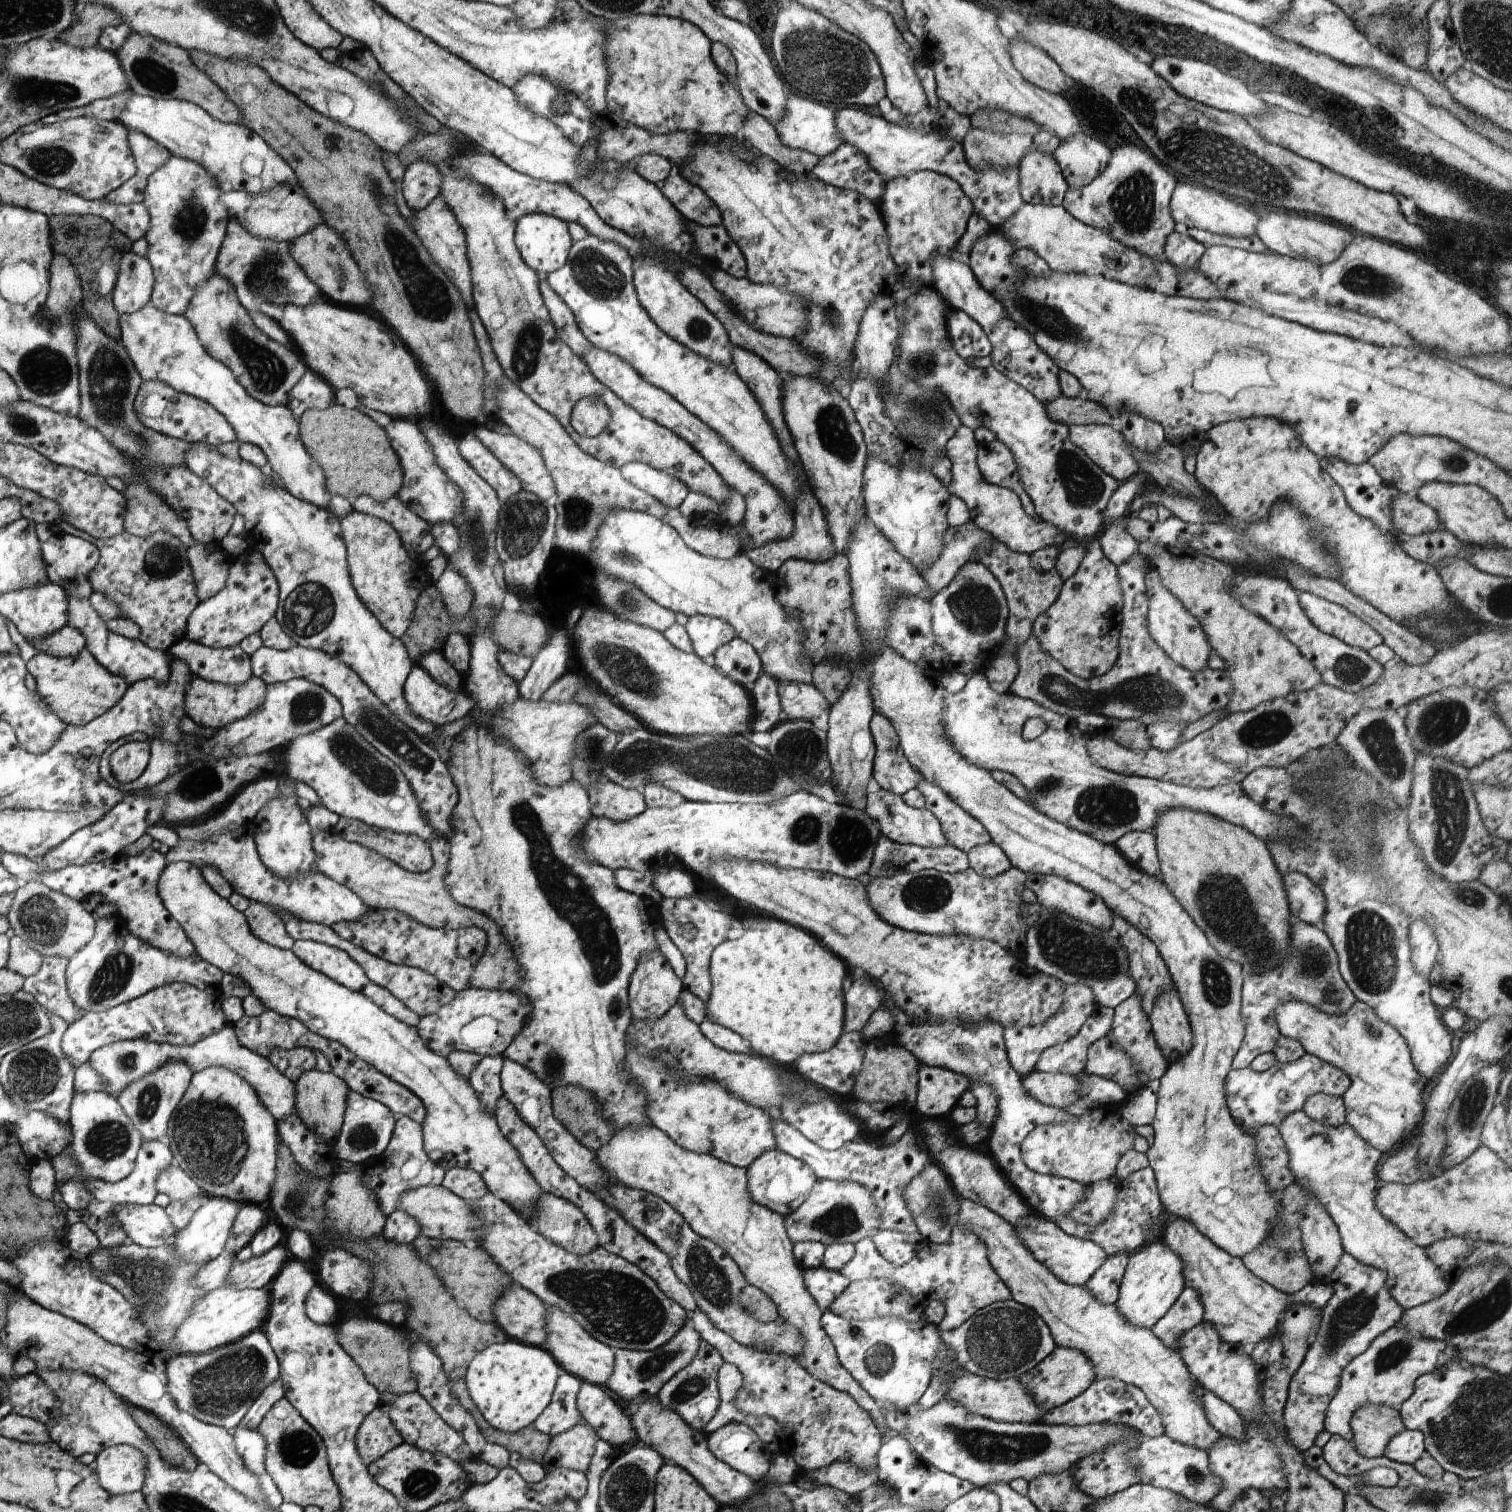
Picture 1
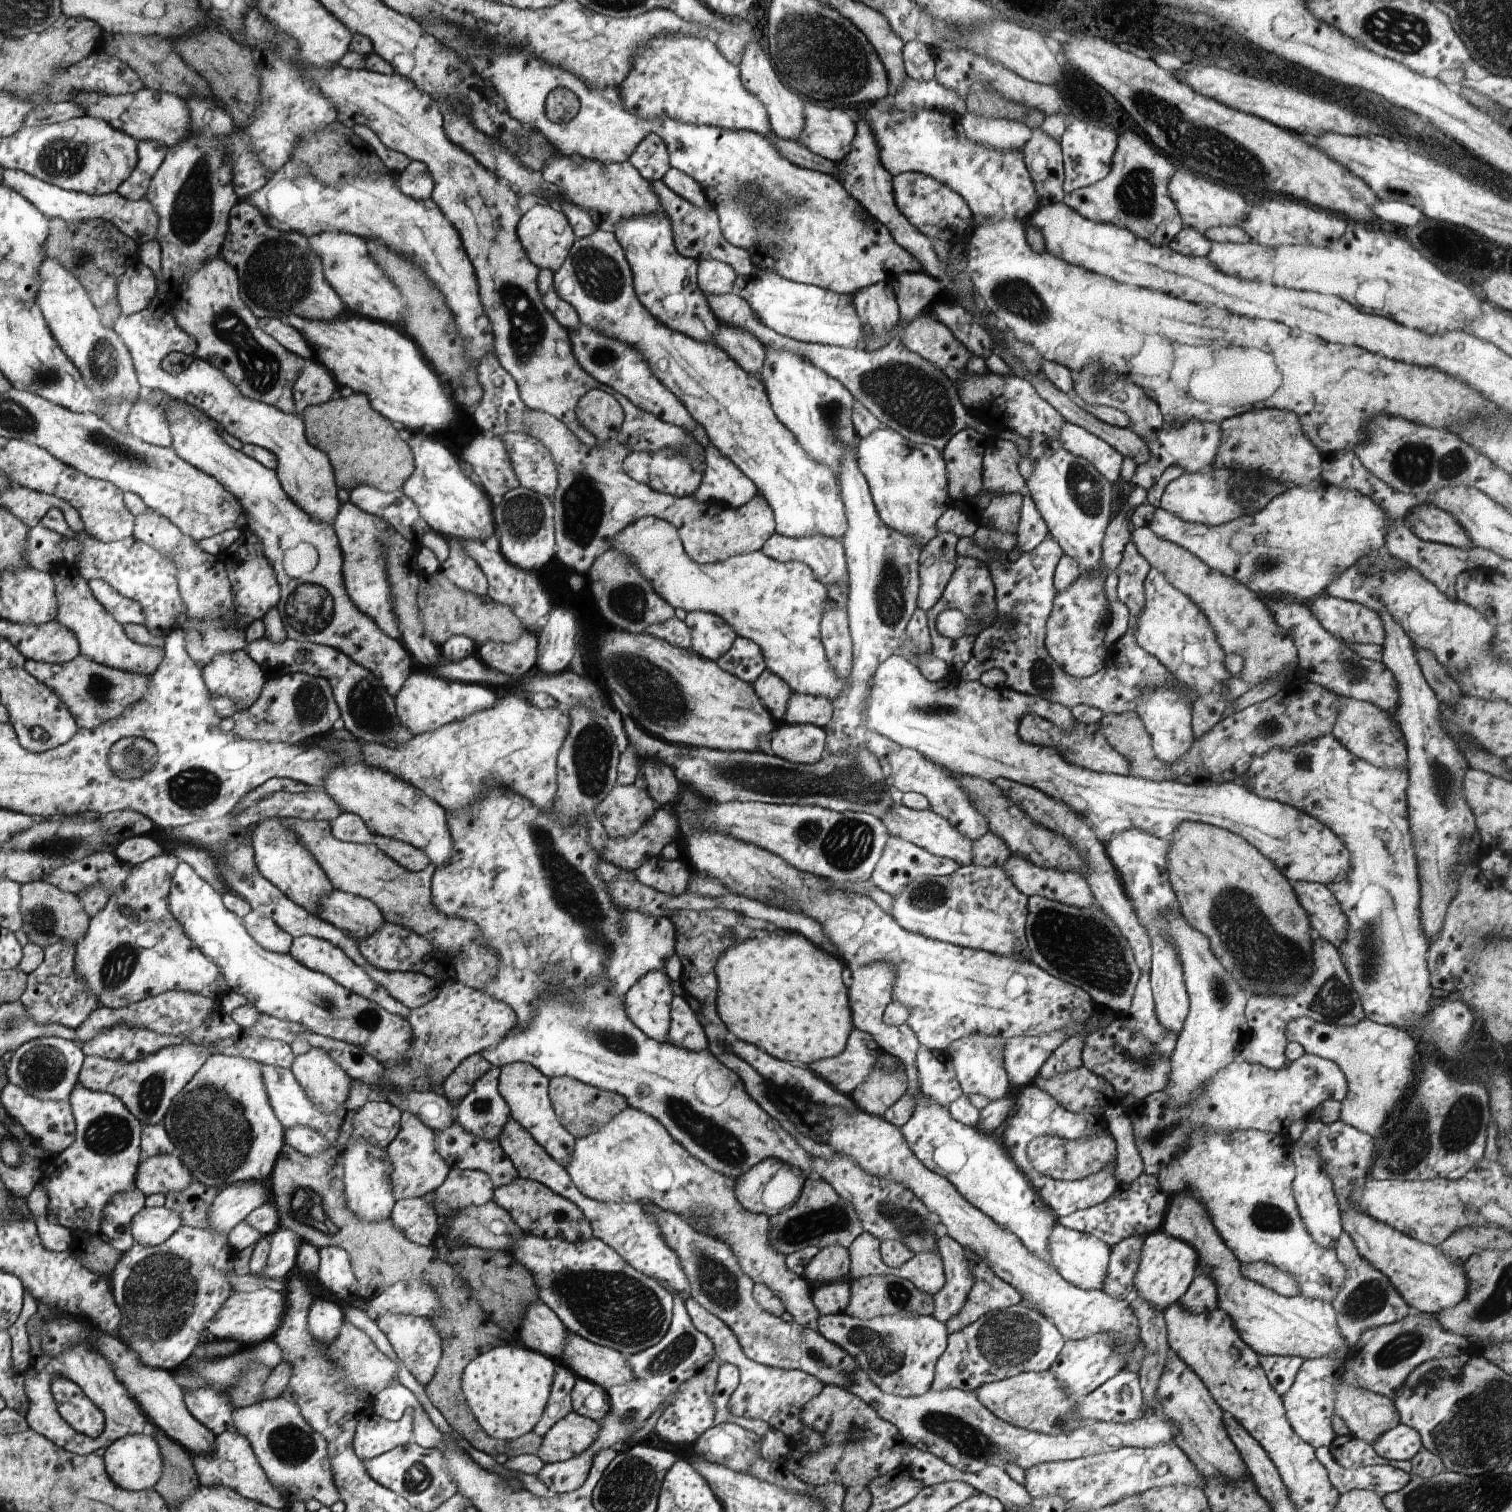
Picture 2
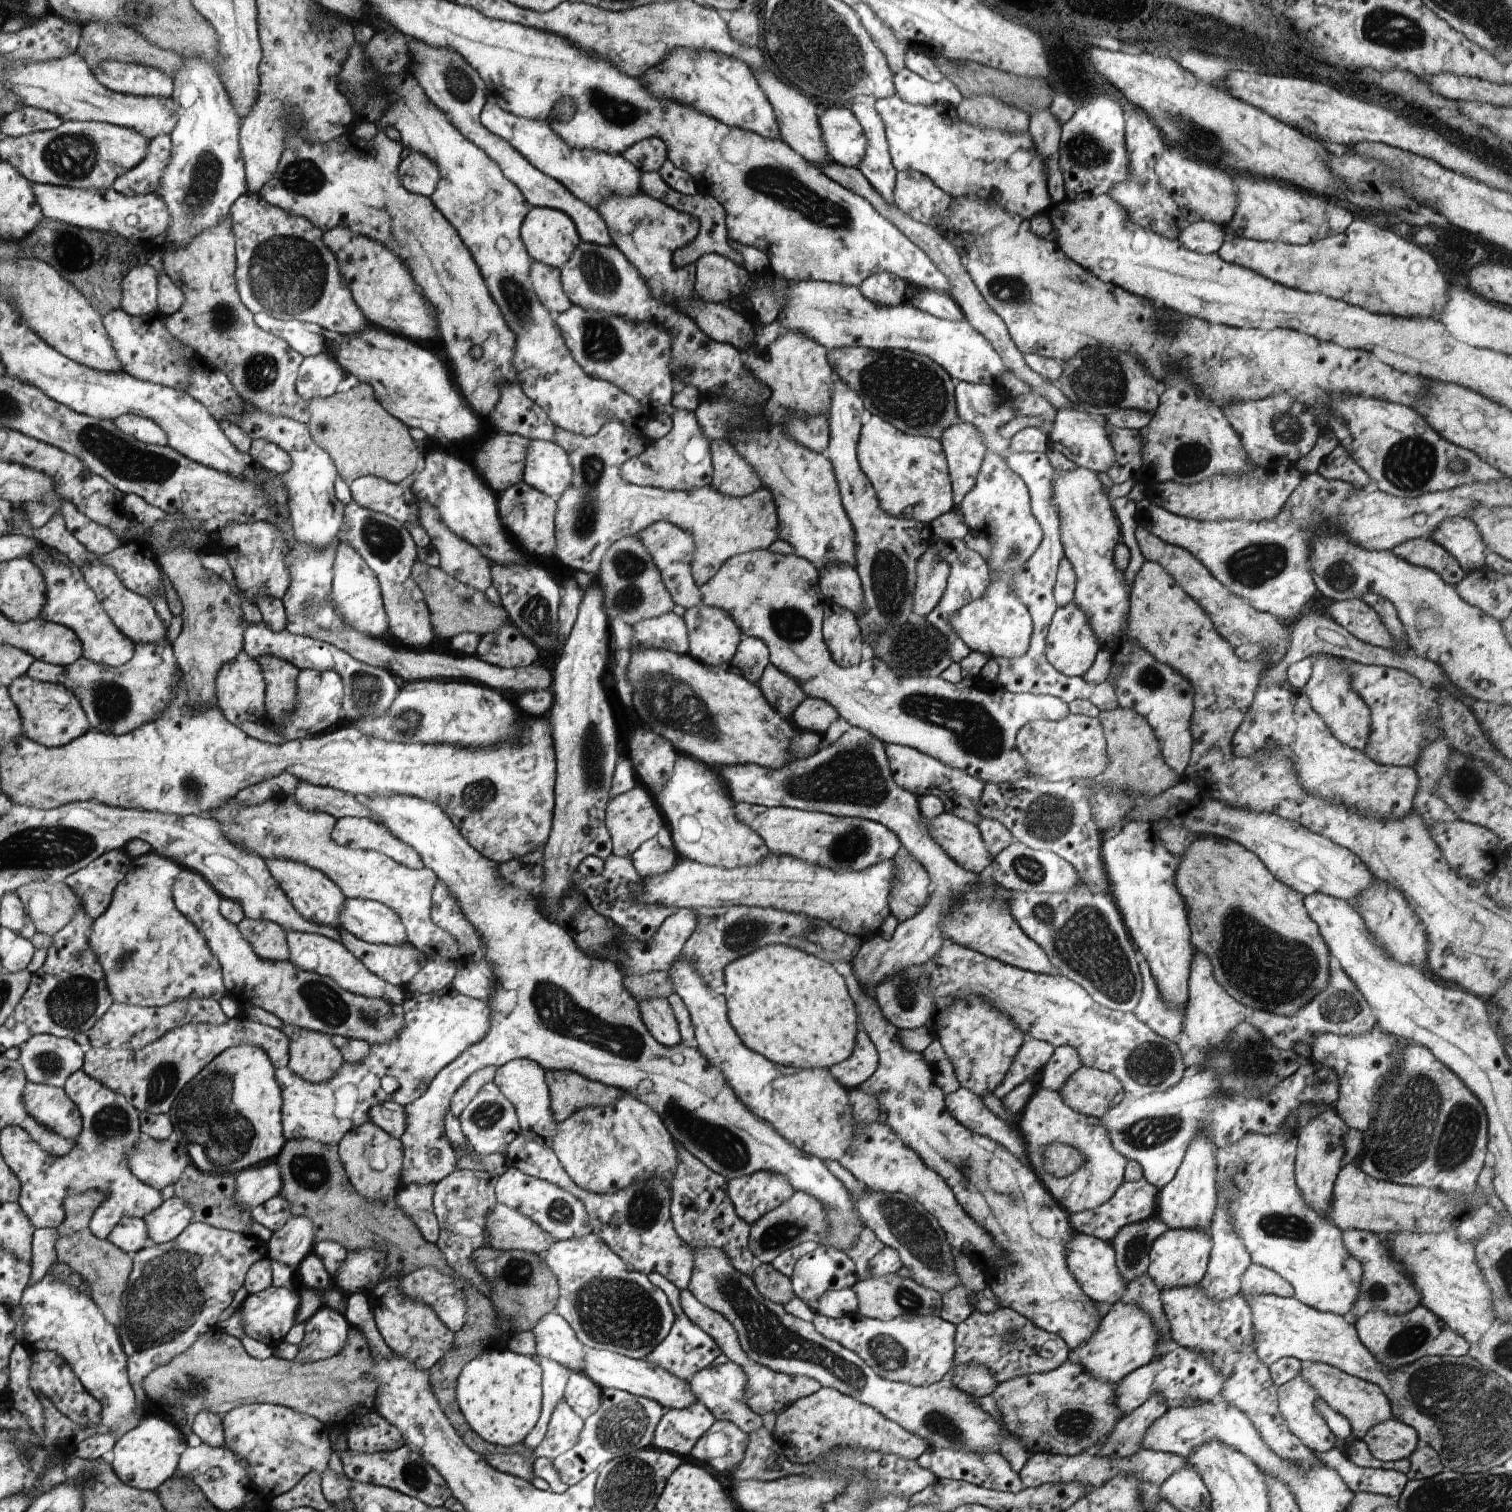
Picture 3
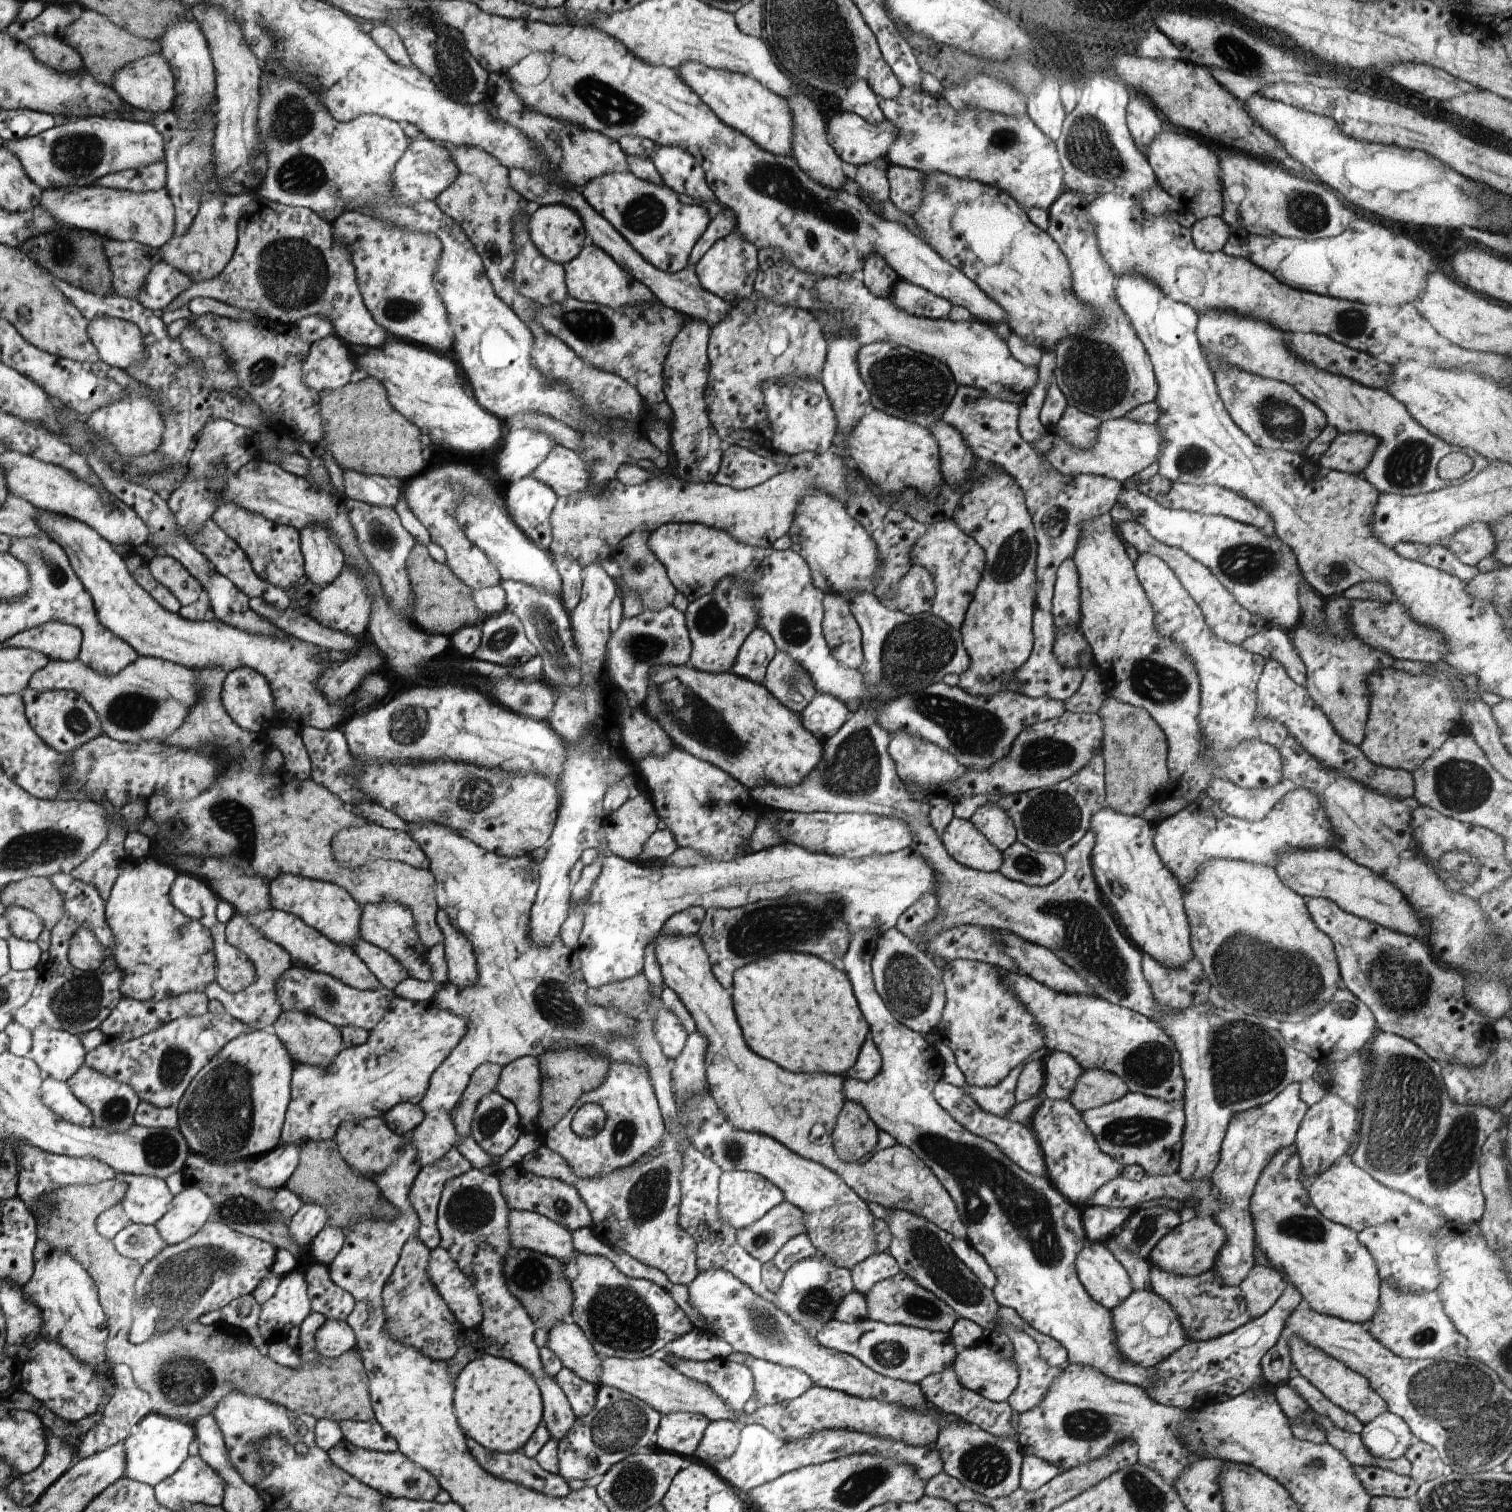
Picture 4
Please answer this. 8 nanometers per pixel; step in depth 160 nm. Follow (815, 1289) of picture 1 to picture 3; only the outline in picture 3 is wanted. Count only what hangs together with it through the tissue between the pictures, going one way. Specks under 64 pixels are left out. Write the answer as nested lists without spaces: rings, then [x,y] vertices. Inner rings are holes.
[[[851,1288],[823,1291],[815,1300],[807,1304],[814,1313],[832,1319],[844,1314],[856,1314],[857,1299]]]

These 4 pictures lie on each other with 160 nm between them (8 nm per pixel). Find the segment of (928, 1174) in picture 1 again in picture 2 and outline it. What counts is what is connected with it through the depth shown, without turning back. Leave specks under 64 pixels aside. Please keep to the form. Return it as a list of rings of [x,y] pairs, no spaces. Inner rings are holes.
[[[945,1231],[936,1238],[936,1248],[943,1265],[944,1285],[932,1296],[931,1316],[944,1323],[960,1311],[972,1285],[972,1276],[962,1246]]]

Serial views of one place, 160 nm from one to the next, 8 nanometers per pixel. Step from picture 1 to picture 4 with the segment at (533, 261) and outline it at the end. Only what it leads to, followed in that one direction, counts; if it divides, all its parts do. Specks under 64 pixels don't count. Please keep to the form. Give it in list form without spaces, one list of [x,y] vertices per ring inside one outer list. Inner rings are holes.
[[[560,204],[534,206],[528,216],[526,229],[533,246],[536,246],[545,258],[560,265],[575,258],[588,241],[580,215],[572,208]]]

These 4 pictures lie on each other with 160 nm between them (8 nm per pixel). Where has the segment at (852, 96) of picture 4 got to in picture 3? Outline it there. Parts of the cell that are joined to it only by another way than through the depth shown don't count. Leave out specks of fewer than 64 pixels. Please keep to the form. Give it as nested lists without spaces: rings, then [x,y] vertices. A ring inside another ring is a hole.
[[[853,100],[850,111],[865,139],[862,159],[856,169],[887,204],[895,206],[892,192],[896,170],[890,161],[882,120],[874,108],[859,100]]]

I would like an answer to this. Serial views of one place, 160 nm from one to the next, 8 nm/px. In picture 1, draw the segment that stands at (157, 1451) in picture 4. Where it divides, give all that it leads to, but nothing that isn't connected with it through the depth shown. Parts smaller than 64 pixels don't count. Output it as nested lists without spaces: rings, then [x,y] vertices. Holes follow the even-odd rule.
[[[129,1445],[100,1450],[92,1466],[98,1482],[110,1495],[137,1493],[147,1478],[144,1454]]]

